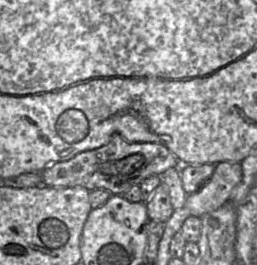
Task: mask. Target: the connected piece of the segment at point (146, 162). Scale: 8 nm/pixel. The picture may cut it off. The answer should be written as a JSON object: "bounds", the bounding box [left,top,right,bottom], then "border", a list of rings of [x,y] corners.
{"bounds":[40,134,178,195],"border":[[[114,134],[105,145],[80,152],[67,161],[52,163],[40,173],[42,185],[65,188],[82,186],[88,191],[105,189],[113,195],[120,195],[133,186],[139,186],[144,179],[160,176],[178,166],[177,158],[165,146],[157,143],[130,143]]]}

